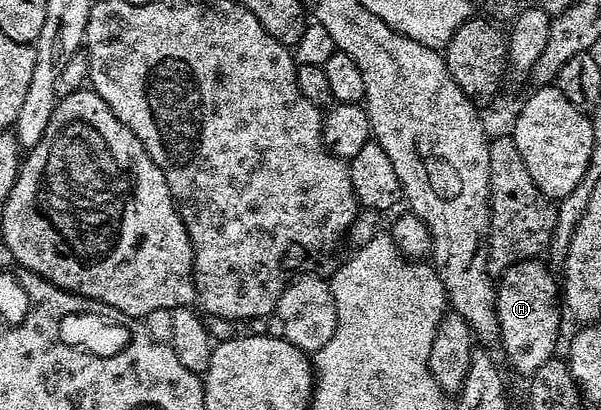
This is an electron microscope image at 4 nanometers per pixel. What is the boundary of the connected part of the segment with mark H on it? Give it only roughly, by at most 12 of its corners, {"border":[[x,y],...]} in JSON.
{"border":[[537,258],[500,273],[497,317],[524,378],[554,359],[559,280]]}

